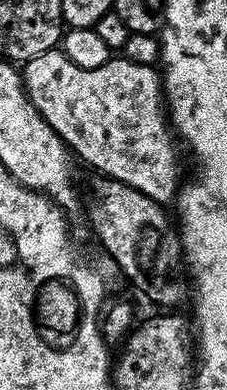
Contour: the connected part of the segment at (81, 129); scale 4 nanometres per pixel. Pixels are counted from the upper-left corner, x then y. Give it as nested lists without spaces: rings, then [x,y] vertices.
[[[56,48],[45,52],[41,56],[37,56],[33,60],[22,63],[21,73],[23,75],[23,86],[27,90],[27,95],[33,104],[33,108],[37,108],[37,112],[41,112],[45,124],[49,124],[49,128],[53,128],[53,132],[57,132],[59,139],[67,144],[68,151],[70,151],[78,161],[80,158],[85,165],[92,166],[92,168],[95,169],[94,173],[96,175],[119,180],[121,184],[125,184],[129,188],[135,188],[137,192],[145,192],[145,196],[149,196],[157,203],[174,203],[181,189],[181,181],[179,182],[179,154],[175,151],[177,138],[173,133],[172,127],[169,125],[169,114],[165,109],[161,74],[155,66],[133,64],[133,60],[122,56],[113,56],[108,62],[101,64],[101,68],[77,68],[77,64],[73,64],[73,60],[69,60],[69,56],[65,56],[62,49]]]

